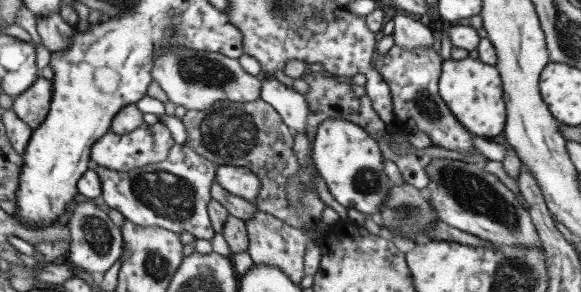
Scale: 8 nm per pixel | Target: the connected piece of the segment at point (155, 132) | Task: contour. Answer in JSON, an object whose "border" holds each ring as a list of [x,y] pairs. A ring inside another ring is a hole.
{"border":[[[143,122],[137,127],[137,130],[130,131],[130,133],[117,135],[108,132],[99,137],[91,147],[90,162],[99,167],[105,167],[105,169],[125,172],[133,167],[143,167],[165,160],[173,145],[170,131],[165,128],[165,125],[158,122],[154,125],[147,125]]]}

